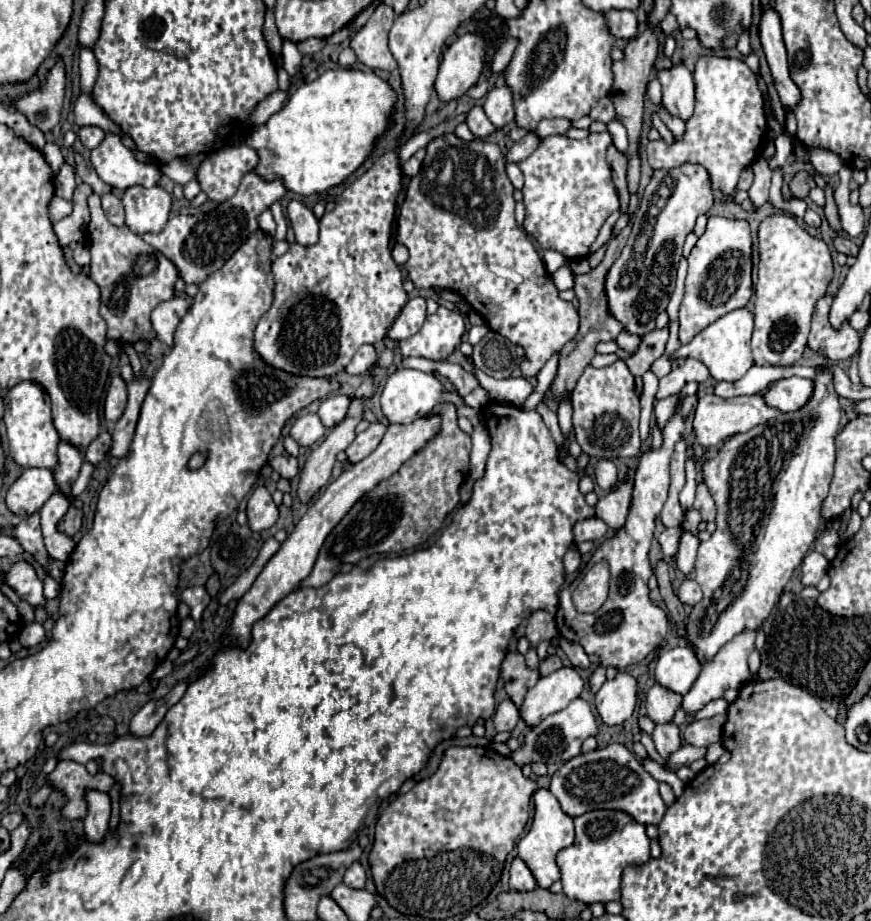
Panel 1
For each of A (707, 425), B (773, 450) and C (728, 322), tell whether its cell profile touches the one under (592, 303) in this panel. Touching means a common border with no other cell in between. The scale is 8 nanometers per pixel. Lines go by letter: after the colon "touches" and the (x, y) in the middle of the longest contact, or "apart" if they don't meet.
A: apart
B: apart
C: apart

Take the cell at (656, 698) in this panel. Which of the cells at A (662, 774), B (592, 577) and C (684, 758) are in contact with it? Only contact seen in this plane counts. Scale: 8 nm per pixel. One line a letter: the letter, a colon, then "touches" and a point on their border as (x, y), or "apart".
A: apart
B: apart
C: apart

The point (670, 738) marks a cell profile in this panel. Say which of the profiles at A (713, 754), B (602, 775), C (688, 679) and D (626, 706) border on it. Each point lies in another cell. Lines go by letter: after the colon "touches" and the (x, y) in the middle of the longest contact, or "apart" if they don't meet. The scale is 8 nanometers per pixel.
A: apart
B: apart
C: apart
D: apart

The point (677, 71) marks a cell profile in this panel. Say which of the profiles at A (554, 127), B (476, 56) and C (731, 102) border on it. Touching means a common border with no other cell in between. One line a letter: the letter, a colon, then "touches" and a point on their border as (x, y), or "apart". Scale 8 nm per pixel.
A: apart
B: apart
C: touches (694, 95)

